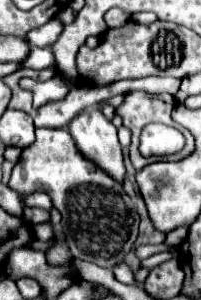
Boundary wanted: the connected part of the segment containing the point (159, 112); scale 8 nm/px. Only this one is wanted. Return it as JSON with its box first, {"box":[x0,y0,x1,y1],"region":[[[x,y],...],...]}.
{"box":[119,91,175,171],"region":[[[131,91],[125,95],[123,105],[119,107],[119,115],[123,117],[123,125],[131,129],[133,141],[129,145],[129,155],[133,167],[139,171],[151,161],[159,161],[159,157],[143,157],[137,149],[139,133],[149,123],[165,123],[173,125],[171,109],[175,107],[175,99],[171,95],[149,95],[141,91]]]}

